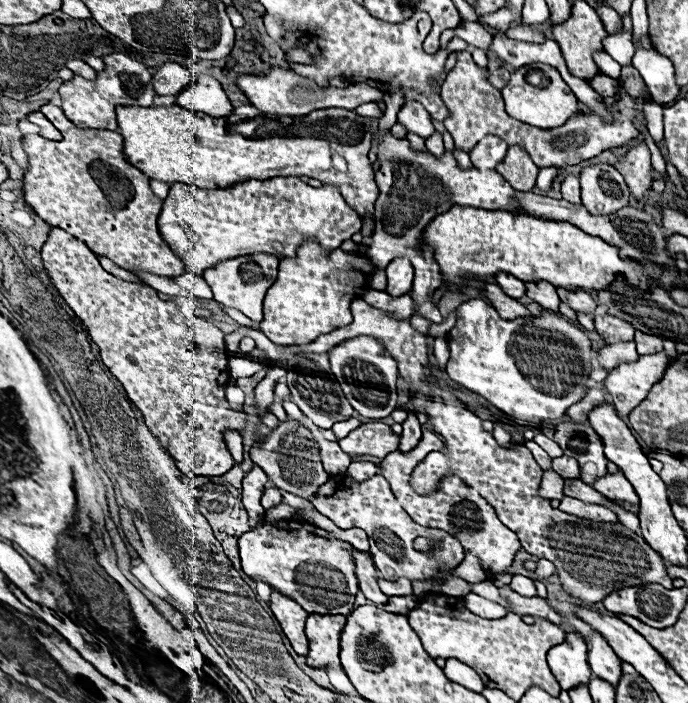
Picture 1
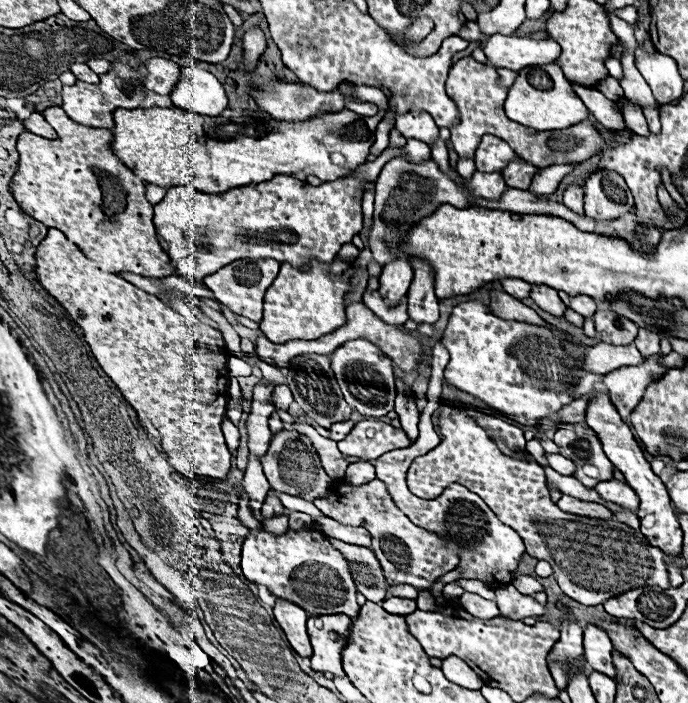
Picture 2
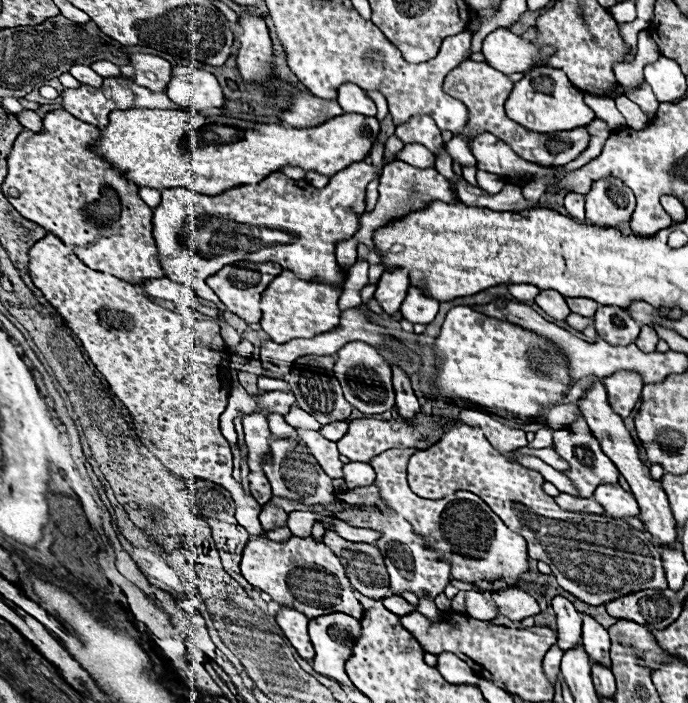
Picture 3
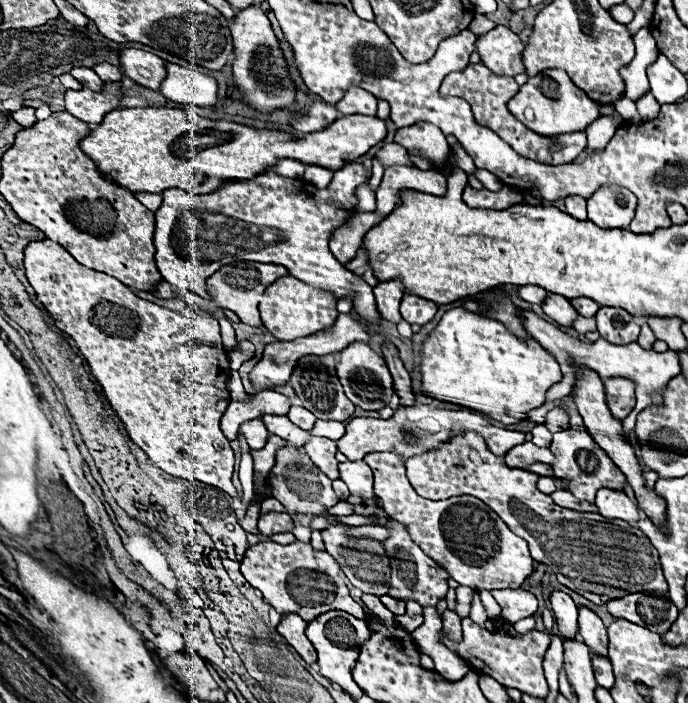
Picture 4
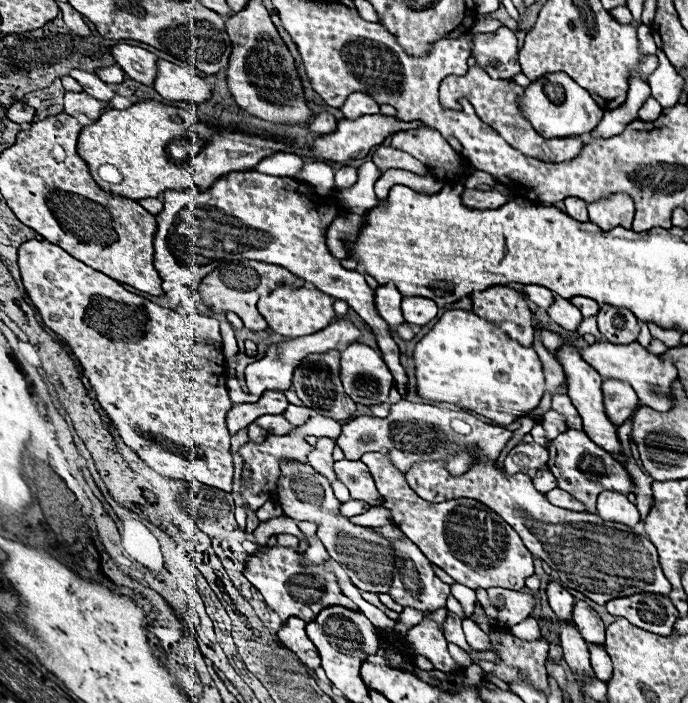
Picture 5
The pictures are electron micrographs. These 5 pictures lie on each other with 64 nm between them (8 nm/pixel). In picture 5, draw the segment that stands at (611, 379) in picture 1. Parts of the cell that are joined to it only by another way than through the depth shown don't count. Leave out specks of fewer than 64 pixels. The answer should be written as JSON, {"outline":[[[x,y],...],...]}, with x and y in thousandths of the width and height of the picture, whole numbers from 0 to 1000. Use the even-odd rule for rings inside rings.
{"outline":[[[878,541],[875,560],[878,560],[878,583],[887,600],[895,606],[904,606],[927,578],[924,558],[901,541]]]}

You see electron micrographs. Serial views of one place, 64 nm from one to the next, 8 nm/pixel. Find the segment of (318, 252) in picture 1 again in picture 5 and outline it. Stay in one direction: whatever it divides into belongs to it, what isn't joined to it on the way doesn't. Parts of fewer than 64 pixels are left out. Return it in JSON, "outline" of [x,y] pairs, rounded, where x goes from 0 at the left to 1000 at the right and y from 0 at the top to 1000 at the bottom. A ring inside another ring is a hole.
{"outline":[[[404,407],[390,424],[381,424],[375,430],[375,441],[378,447],[390,455],[390,464],[401,472],[410,475],[416,481],[433,481],[433,478],[448,478],[456,475],[468,467],[474,467],[485,452],[485,438],[483,432],[488,430],[488,424],[459,413],[459,410],[433,410],[433,413],[422,413],[413,407]]]}

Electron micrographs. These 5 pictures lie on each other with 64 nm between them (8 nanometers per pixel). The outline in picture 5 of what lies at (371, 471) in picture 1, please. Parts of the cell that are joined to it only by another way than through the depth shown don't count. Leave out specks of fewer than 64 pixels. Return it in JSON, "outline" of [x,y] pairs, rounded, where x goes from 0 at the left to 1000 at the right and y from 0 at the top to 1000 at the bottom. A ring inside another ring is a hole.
{"outline":[[[523,654],[485,657],[485,674],[488,683],[494,683],[509,697],[515,711],[532,711],[538,720],[552,720],[558,714],[535,671],[535,663]]]}

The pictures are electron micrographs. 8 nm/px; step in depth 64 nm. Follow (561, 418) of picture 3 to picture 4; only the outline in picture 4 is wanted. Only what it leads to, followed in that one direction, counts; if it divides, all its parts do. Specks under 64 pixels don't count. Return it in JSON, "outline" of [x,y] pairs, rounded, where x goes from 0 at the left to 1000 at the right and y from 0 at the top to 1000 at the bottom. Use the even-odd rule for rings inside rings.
{"outline":[[[802,580],[794,589],[794,600],[791,606],[805,617],[805,615],[817,615],[826,609],[826,589],[817,580]]]}

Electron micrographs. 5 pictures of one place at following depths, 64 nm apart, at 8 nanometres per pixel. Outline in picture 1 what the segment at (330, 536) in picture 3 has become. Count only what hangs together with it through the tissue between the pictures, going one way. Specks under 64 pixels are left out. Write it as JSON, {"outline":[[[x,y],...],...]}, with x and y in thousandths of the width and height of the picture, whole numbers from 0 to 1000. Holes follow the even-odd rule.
{"outline":[[[512,780],[509,788],[517,799],[517,822],[520,822],[523,842],[544,859],[561,859],[564,848],[549,834],[549,811],[547,811],[547,802],[541,797],[541,788],[523,785],[517,780]]]}

